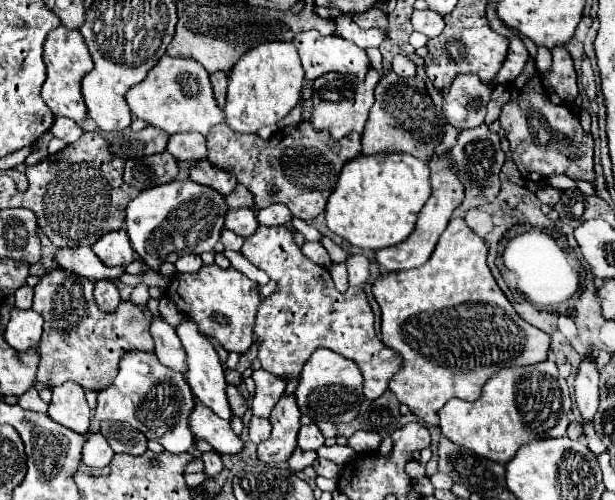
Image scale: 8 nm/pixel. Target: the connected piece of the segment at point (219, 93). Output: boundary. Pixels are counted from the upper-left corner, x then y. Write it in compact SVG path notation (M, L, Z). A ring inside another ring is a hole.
M216 71L210 75L210 81L214 85L214 97L218 101L220 107L224 107L224 101L226 101L226 85L228 85L228 77L224 71Z

